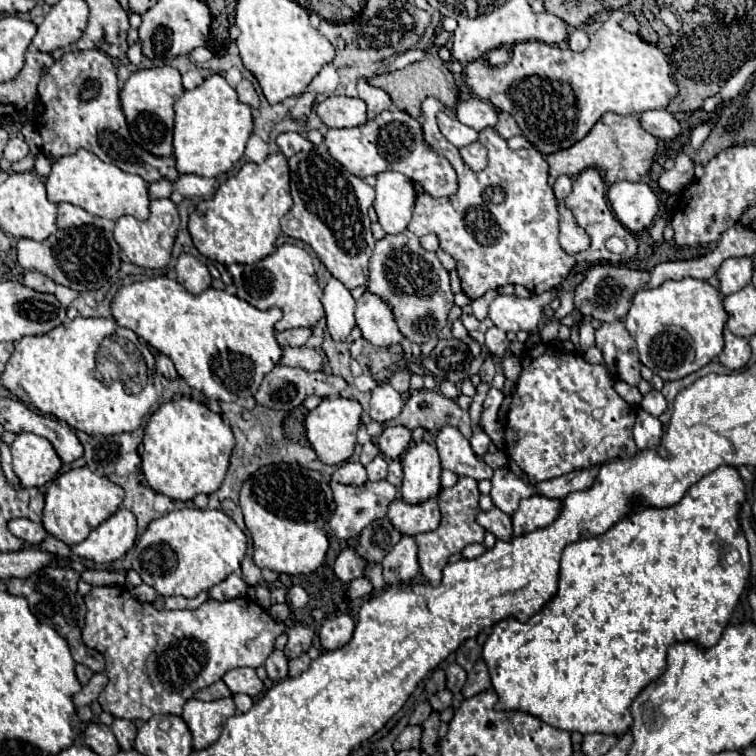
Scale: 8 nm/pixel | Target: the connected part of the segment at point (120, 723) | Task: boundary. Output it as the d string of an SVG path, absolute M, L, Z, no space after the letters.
M115 719L113 725L111 725L117 741L119 741L119 747L129 751L133 749L133 741L135 741L135 733L137 733L137 727L133 721L127 721L127 719Z

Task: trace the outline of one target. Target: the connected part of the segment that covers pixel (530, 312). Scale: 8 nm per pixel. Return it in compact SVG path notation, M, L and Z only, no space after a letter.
M499 295L489 309L489 317L503 331L535 331L545 307L547 295L541 297L517 297L517 295Z

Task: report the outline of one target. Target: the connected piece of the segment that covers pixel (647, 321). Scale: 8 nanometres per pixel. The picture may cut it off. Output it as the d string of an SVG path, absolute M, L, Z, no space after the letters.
M685 277L639 291L625 317L625 327L635 337L641 363L663 381L675 381L705 367L721 353L725 321L727 311L721 293L707 281Z

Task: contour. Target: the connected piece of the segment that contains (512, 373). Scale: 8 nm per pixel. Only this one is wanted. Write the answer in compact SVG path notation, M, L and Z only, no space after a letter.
M513 355L505 357L501 367L503 367L503 373L505 373L505 377L507 377L507 379L511 379L513 383L519 379L519 373L521 373L521 365L519 365L519 361L517 361Z

